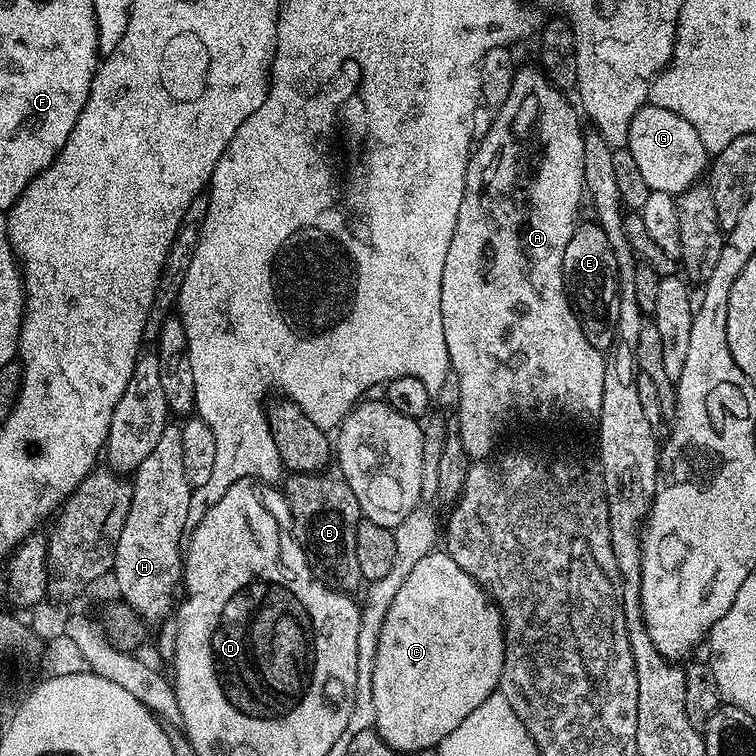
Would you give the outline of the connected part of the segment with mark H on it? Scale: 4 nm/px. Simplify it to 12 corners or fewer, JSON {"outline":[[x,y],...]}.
{"outline":[[169,422],[135,470],[111,571],[145,622],[173,611],[192,488]]}

